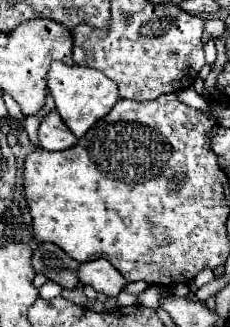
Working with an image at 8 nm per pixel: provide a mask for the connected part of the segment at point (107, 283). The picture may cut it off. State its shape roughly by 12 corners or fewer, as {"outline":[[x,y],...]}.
{"outline":[[107,259],[83,263],[79,281],[117,297],[127,279]]}

